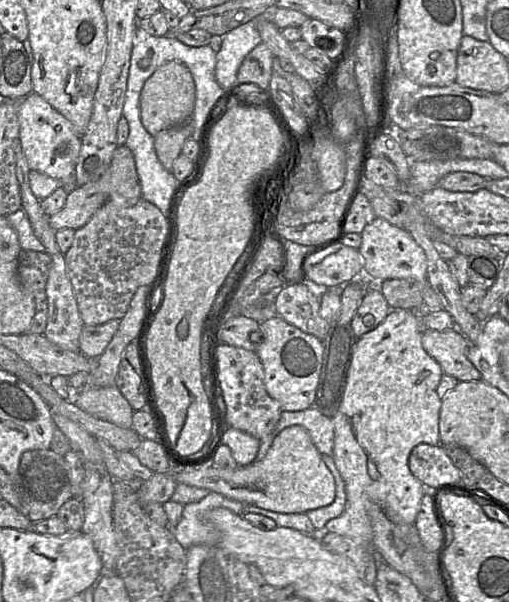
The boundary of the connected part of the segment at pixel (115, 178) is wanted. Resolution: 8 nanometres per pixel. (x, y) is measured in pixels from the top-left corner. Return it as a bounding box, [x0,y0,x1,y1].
[49,146,142,230]

